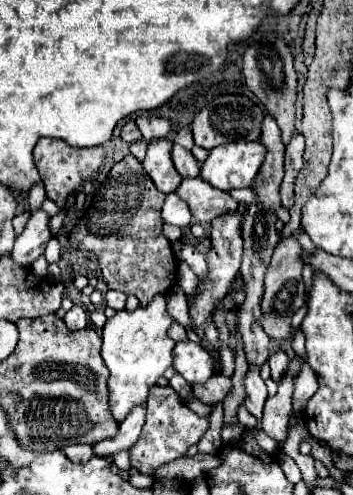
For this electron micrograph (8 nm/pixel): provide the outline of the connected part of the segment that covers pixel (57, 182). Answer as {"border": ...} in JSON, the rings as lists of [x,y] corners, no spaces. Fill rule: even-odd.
{"border":[[[40,139],[34,147],[34,163],[40,171],[42,183],[46,187],[48,199],[52,199],[56,205],[66,205],[68,195],[86,181],[104,161],[104,149],[102,147],[88,147],[88,149],[74,149],[66,141],[60,139]]]}

